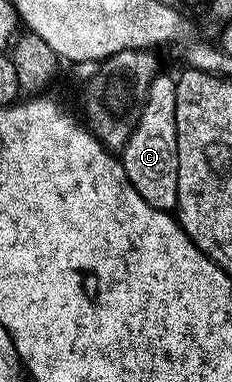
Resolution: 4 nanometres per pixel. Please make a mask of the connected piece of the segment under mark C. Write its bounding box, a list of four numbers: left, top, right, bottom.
[121,72,177,211]

